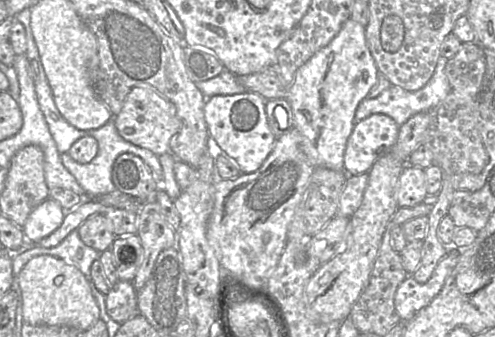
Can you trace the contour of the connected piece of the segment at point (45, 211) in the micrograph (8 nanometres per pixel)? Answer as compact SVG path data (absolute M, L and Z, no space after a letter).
M52 199L38 205L22 226L27 241L37 243L58 229L66 216L66 211Z

